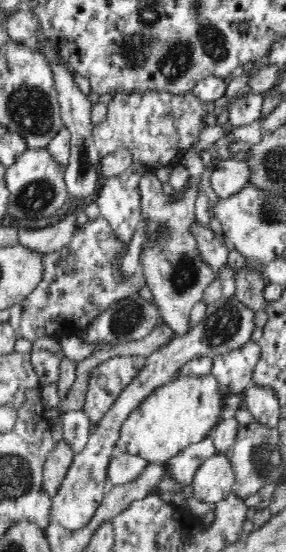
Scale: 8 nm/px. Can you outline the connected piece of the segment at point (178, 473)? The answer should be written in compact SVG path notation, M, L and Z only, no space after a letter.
M210 434L203 441L190 445L182 453L165 461L163 466L166 468L166 475L169 479L175 479L175 483L191 488L197 469L216 454L217 451Z

